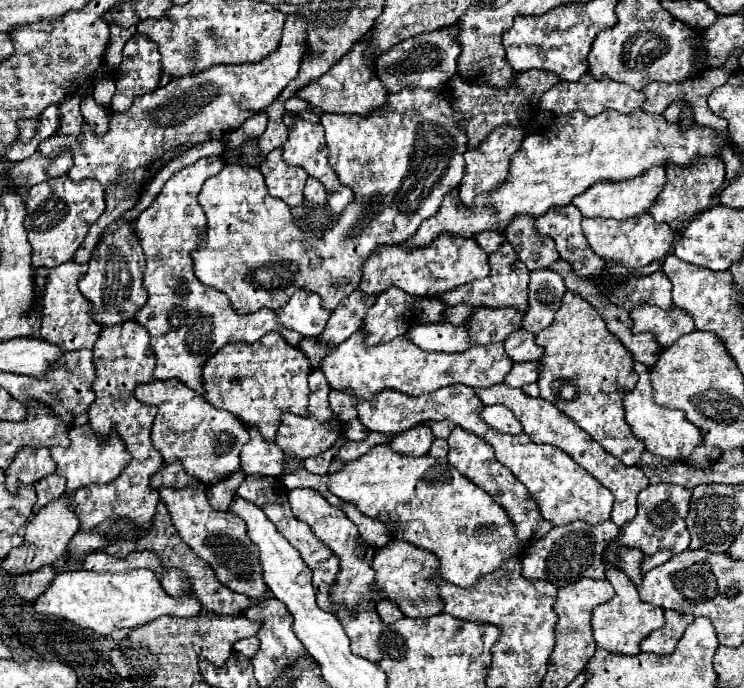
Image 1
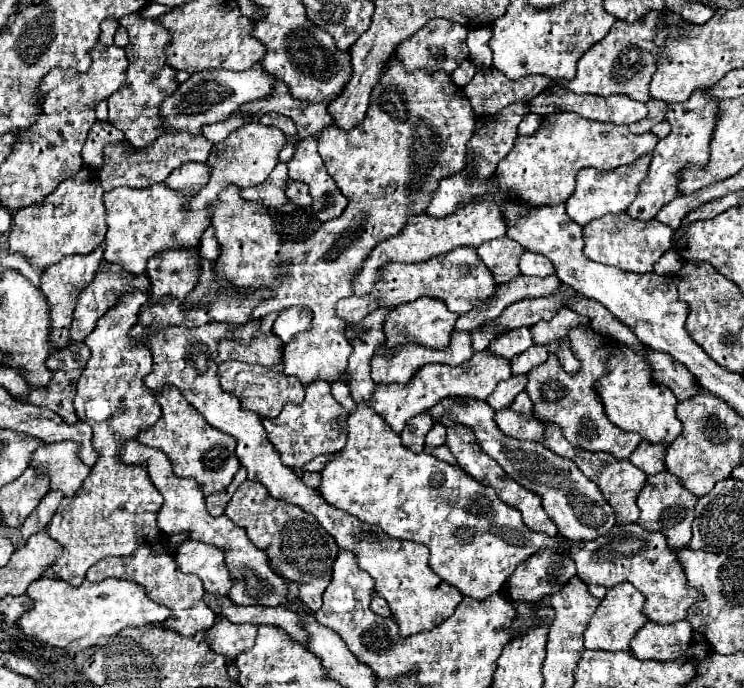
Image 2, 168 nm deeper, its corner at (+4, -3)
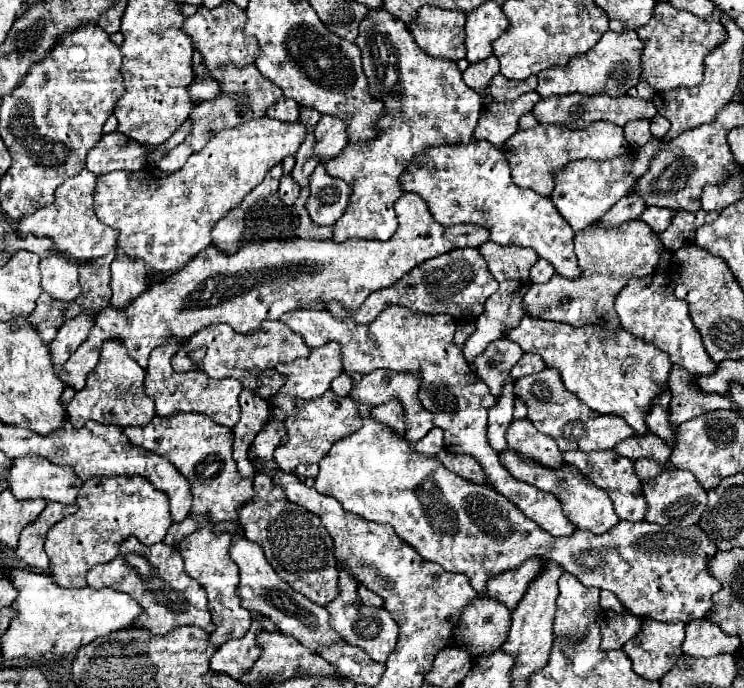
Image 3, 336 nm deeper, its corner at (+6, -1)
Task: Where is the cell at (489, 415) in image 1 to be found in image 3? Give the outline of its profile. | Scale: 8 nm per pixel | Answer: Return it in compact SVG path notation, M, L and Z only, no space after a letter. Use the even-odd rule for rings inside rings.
M515 419L507 429L507 445L547 467L559 467L563 463L561 451L555 445L553 437L547 437L545 433L537 431L535 425L529 419Z

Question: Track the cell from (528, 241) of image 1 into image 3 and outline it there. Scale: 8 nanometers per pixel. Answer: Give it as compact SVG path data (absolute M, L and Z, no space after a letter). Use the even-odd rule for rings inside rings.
M537 259L535 265L531 267L529 275L531 275L533 283L545 283L545 281L549 281L555 275L555 269L553 269L553 265L549 265L549 261Z

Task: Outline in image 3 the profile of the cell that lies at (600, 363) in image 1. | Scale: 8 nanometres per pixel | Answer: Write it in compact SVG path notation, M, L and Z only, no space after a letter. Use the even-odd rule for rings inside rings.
M545 367L539 373L521 377L515 381L515 393L527 405L527 419L543 433L551 435L561 451L577 449L577 451L601 451L613 449L623 439L631 437L635 431L615 415L601 415L591 411L583 401L579 401L573 393L569 393L559 377L559 371Z

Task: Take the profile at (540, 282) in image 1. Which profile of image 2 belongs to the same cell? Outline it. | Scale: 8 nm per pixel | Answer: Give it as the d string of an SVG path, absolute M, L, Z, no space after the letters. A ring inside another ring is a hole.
M521 327L521 329L515 329L515 331L505 331L499 337L495 337L491 341L489 349L491 349L491 353L511 361L515 355L523 353L531 345L533 345L533 339L531 339L529 327Z

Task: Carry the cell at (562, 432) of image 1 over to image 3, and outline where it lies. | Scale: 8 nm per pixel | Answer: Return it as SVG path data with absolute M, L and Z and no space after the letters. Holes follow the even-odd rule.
M607 449L607 451L591 451L591 453L583 453L583 451L565 451L563 453L563 461L575 465L591 483L595 483L597 487L605 489L607 495L611 497L613 505L615 505L615 513L619 515L619 519L627 519L627 521L641 521L645 517L647 505L643 501L641 495L641 481L635 473L633 463L627 457L617 455L615 449Z

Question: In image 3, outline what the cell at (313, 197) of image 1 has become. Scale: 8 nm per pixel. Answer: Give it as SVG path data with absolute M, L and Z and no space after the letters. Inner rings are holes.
M283 175L281 185L279 185L279 197L281 197L281 201L285 205L293 205L299 199L299 193L301 193L299 183L295 183L291 175Z

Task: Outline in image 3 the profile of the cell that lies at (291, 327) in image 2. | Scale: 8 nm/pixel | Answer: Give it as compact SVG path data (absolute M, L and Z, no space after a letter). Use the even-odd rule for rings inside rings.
M391 305L383 309L383 313L379 313L379 317L369 325L339 321L325 309L295 309L285 313L279 321L293 329L293 333L301 335L309 347L317 347L327 341L341 343L345 373L367 375L375 369L419 371L423 375L423 389L419 389L419 399L427 411L435 413L433 423L445 431L445 449L451 453L465 453L475 457L483 467L487 483L513 501L543 531L551 535L571 535L575 531L575 527L565 519L555 495L511 477L511 473L499 463L497 451L493 451L487 441L487 409L495 405L497 397L491 397L483 381L471 377L471 367L453 341L455 319L451 315L425 315Z

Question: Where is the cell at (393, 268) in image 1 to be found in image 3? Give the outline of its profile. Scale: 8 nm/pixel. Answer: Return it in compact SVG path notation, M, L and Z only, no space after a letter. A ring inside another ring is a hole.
M465 247L465 249L453 249L451 253L433 257L415 269L411 269L405 277L401 277L391 287L385 287L381 291L371 293L365 303L357 309L347 313L343 307L339 307L339 301L329 301L327 311L335 319L353 319L355 323L371 323L375 317L387 307L387 305L401 305L417 313L447 313L453 315L457 321L465 315L471 315L473 319L483 313L485 301L497 291L497 279L489 273L485 259L477 249Z

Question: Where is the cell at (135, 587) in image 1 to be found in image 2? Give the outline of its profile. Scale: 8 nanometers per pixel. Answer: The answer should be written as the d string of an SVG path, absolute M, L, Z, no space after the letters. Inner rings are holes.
M39 577L29 585L27 595L33 601L33 609L19 617L19 631L39 643L61 647L71 653L93 647L99 637L117 635L125 627L141 627L149 623L157 625L171 617L171 611L151 601L143 587L123 579L105 579L101 583L89 583L85 579L79 587L73 587L61 579Z

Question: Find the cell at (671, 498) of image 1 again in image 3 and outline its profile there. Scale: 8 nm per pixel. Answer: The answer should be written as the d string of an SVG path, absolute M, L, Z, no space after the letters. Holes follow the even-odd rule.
M663 469L655 479L643 481L643 497L647 501L645 519L659 525L675 523L677 527L691 527L699 521L701 513L707 505L707 491L697 483L697 479L689 471L681 469Z

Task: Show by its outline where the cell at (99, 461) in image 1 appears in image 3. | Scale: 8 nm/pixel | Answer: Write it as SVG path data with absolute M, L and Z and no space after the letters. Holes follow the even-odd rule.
M27 455L27 457L19 457L13 459L13 467L7 475L7 483L9 489L13 491L13 495L17 499L47 499L47 501L59 501L59 503L75 503L75 497L79 493L81 487L81 479L77 477L77 473L73 473L73 469L65 467L65 465L55 465L43 457L35 457L35 455Z

